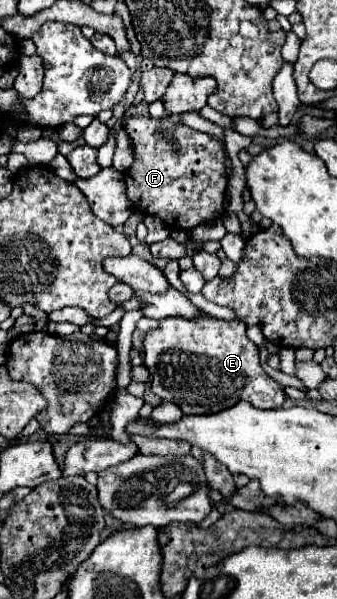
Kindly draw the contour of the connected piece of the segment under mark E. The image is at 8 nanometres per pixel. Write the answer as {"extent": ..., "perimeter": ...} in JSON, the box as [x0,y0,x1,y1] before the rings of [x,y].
{"extent":[144,315,286,415],"perimeter":[[[204,315],[194,321],[186,321],[180,317],[162,319],[156,331],[146,333],[144,337],[144,365],[150,369],[150,385],[152,393],[156,393],[162,401],[176,403],[186,415],[206,415],[228,409],[238,401],[248,401],[258,409],[276,409],[286,401],[284,389],[278,381],[270,379],[260,365],[260,349],[246,337],[246,323],[240,319],[224,321],[210,315]]]}

